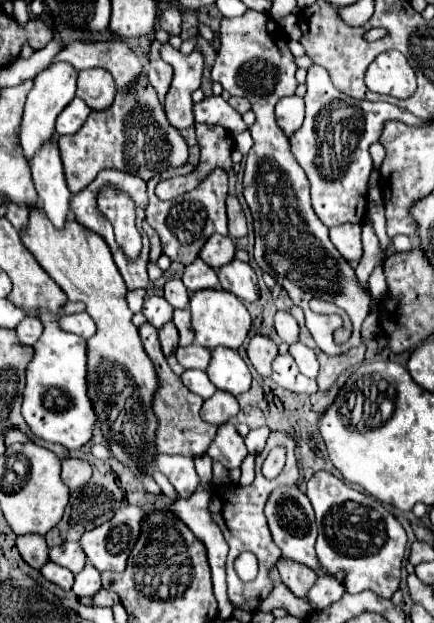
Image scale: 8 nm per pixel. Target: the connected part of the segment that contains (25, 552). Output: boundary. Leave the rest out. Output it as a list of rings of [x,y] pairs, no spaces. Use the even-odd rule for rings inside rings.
[[[42,535],[16,537],[16,549],[22,559],[34,569],[40,569],[48,561],[48,545]]]

